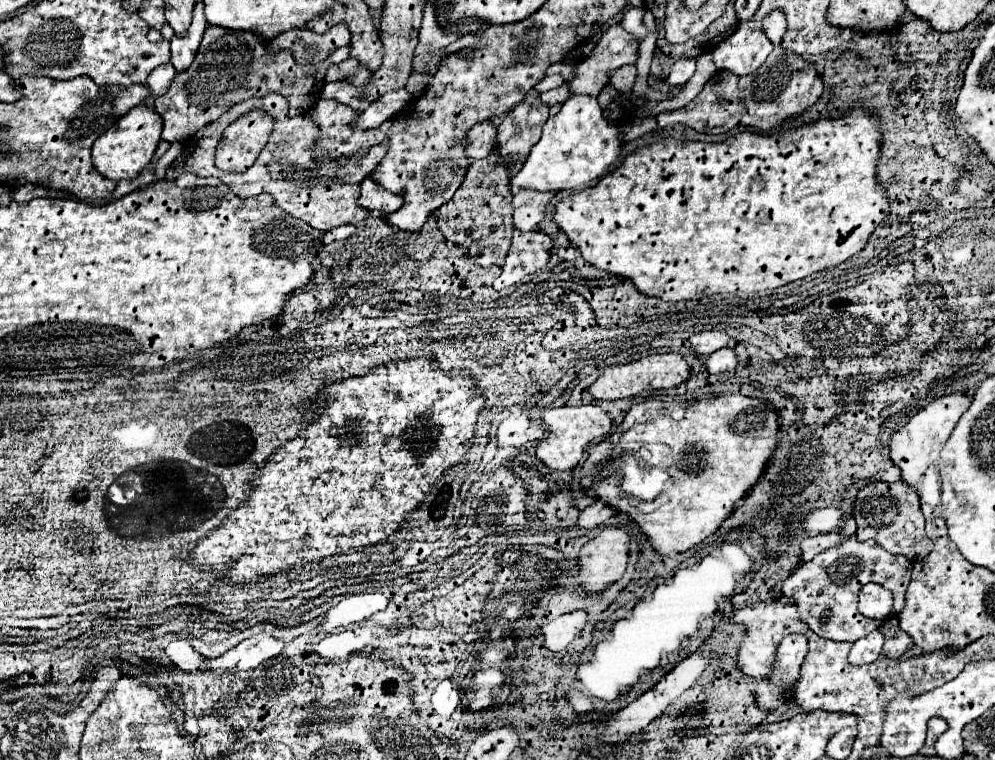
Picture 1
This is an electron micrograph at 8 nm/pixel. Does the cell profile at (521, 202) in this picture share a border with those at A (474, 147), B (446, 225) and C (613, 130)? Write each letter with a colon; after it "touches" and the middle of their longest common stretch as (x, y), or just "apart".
A: apart
B: touches (512, 211)
C: touches (534, 189)

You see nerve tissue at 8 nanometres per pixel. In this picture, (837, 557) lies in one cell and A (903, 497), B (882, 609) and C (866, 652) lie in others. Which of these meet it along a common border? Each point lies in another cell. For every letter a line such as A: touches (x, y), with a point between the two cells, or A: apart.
A: touches (884, 548)
B: touches (880, 585)
C: touches (866, 634)

